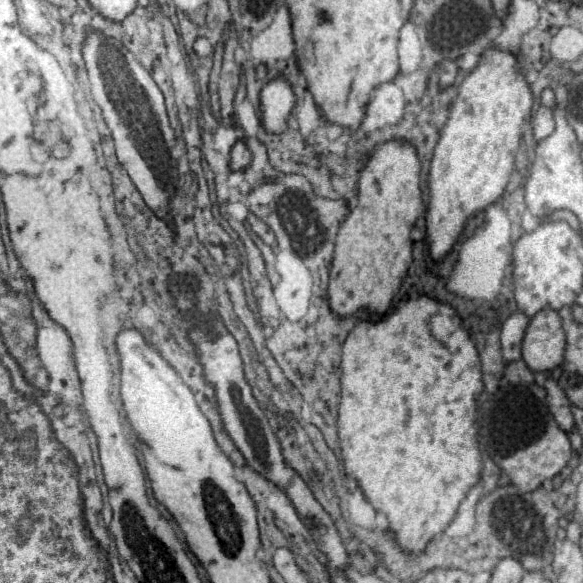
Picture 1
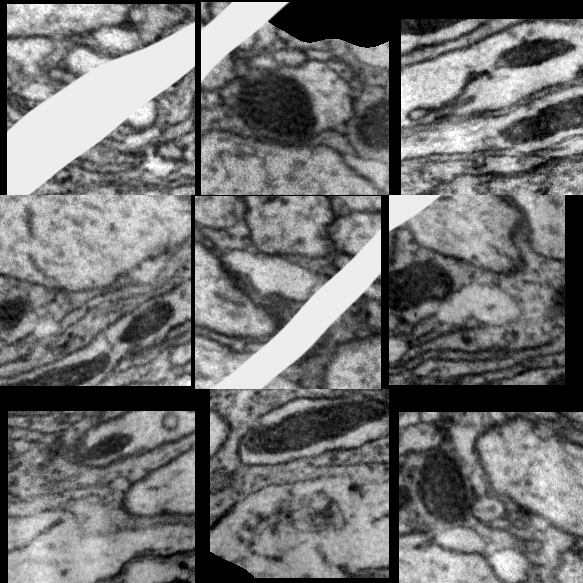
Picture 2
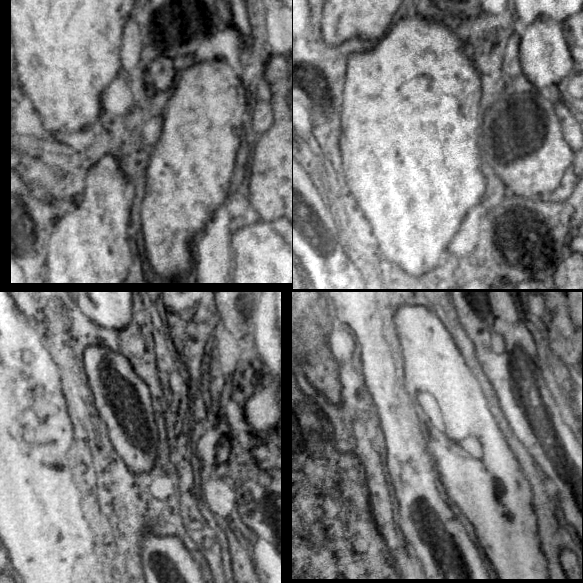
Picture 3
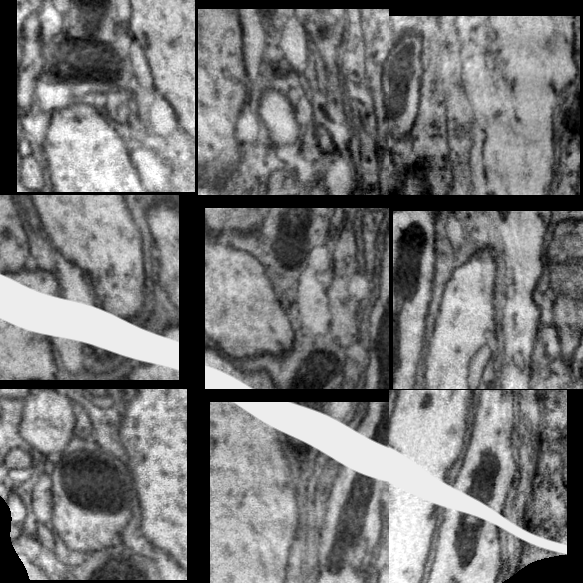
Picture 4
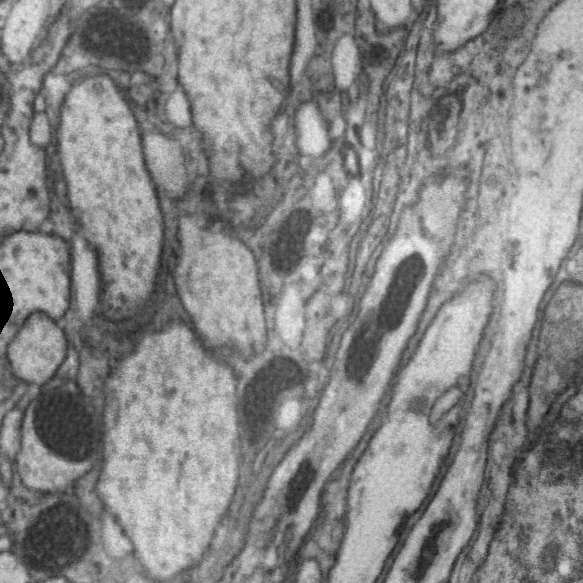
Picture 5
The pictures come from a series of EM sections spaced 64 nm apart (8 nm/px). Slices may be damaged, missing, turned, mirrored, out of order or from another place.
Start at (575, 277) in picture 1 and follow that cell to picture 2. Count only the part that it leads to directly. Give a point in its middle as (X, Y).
(290, 215)

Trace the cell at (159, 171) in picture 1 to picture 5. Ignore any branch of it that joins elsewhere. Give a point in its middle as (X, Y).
(442, 121)

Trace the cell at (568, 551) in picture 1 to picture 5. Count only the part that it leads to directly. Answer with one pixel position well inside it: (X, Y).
(11, 577)

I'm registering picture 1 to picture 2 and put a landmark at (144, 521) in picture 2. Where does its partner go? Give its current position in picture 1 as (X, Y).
(106, 343)

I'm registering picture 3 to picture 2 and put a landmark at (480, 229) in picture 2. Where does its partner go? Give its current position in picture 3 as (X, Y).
(79, 276)

